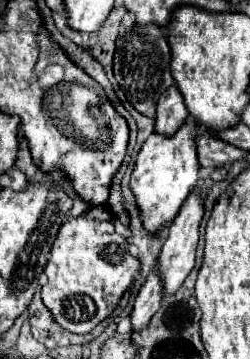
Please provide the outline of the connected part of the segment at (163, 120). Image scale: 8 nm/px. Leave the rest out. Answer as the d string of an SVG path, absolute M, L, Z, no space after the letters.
M171 85L157 103L157 117L155 117L155 131L173 135L181 123L189 117L189 111L183 103L183 95L179 93L177 85Z

